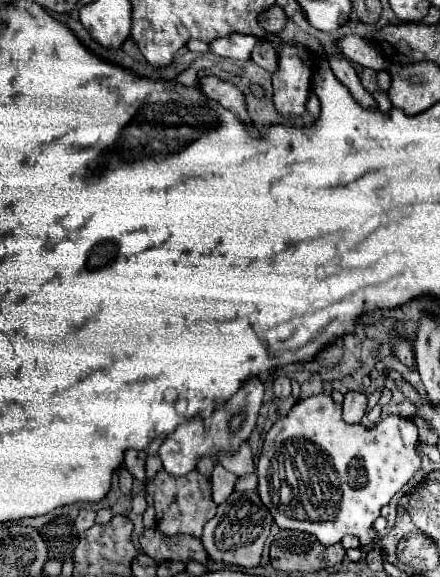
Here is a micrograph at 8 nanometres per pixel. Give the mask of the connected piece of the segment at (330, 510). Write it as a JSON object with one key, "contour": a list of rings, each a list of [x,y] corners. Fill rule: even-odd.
{"contour":[[[327,394],[299,400],[265,436],[263,452],[257,462],[259,496],[271,510],[279,528],[311,532],[323,544],[335,544],[341,542],[345,534],[355,534],[361,538],[361,546],[367,546],[375,538],[373,522],[379,516],[379,510],[389,504],[421,464],[417,438],[417,424],[411,418],[389,416],[375,428],[365,428],[361,422],[347,424],[341,416],[341,404],[333,402]]]}

